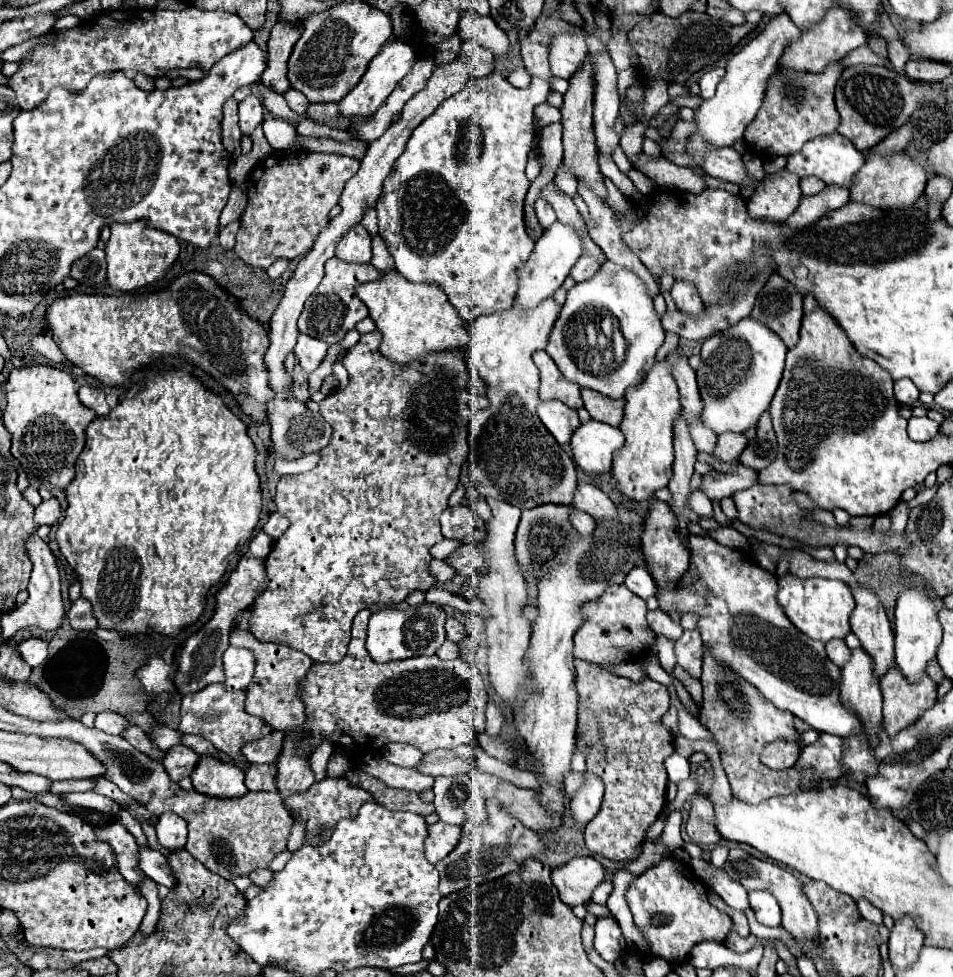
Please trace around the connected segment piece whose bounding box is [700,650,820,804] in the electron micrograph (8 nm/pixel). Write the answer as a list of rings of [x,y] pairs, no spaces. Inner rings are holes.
[[[704,650],[702,666],[702,686],[704,686],[704,704],[700,722],[714,734],[722,744],[722,768],[730,780],[732,792],[744,802],[762,802],[770,796],[790,794],[798,788],[818,788],[820,780],[810,778],[810,774],[798,774],[790,768],[784,772],[774,772],[760,762],[760,752],[764,744],[774,740],[794,740],[794,716],[786,710],[778,710],[768,702],[748,680],[736,674],[732,668],[718,662],[710,652]]]

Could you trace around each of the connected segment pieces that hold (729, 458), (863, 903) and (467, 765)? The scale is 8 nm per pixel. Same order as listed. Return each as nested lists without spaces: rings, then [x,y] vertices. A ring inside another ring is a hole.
[[[724,432],[718,436],[718,454],[714,454],[714,458],[722,460],[722,462],[734,462],[734,460],[738,460],[738,456],[746,448],[746,444],[748,444],[748,438],[744,434]]]
[[[860,898],[860,900],[856,900],[856,906],[858,906],[858,910],[860,910],[862,918],[866,918],[866,920],[872,920],[872,922],[878,922],[878,924],[882,924],[882,910],[878,910],[876,906],[872,906],[868,900]]]
[[[458,746],[456,750],[434,750],[424,754],[422,762],[416,766],[416,772],[428,776],[454,776],[466,774],[474,768],[474,758],[470,746]]]

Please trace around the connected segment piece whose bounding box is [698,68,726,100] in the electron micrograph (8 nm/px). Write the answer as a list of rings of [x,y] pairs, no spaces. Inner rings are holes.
[[[712,68],[712,70],[708,70],[706,74],[702,74],[702,78],[700,78],[700,96],[706,100],[706,98],[712,98],[714,96],[714,92],[716,92],[716,86],[718,86],[718,82],[724,78],[724,74],[726,74],[726,70],[724,68]]]

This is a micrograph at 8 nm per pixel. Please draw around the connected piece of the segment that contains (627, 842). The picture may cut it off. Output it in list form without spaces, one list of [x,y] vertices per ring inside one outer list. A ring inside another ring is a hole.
[[[576,660],[574,666],[578,688],[576,738],[584,744],[586,768],[598,774],[606,786],[602,808],[584,830],[586,848],[610,860],[632,860],[646,830],[658,820],[666,804],[664,758],[674,752],[674,736],[662,726],[662,716],[670,708],[668,690],[650,678],[634,682],[584,660]]]

